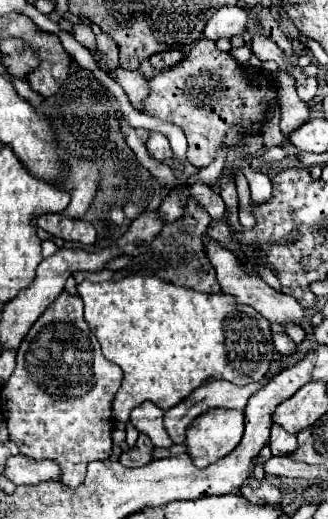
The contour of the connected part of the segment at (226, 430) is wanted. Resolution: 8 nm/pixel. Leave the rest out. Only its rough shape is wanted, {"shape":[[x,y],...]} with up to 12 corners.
{"shape":[[211,408],[187,428],[199,468],[243,438],[243,410]]}

